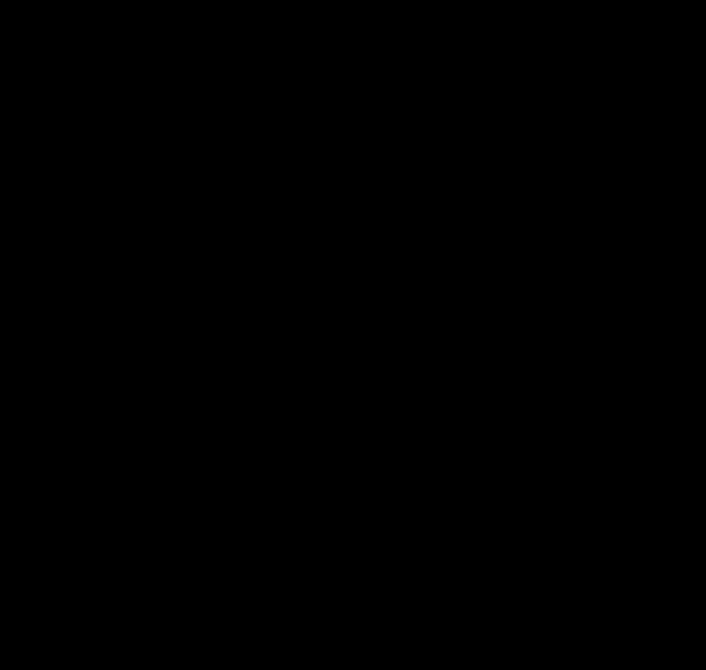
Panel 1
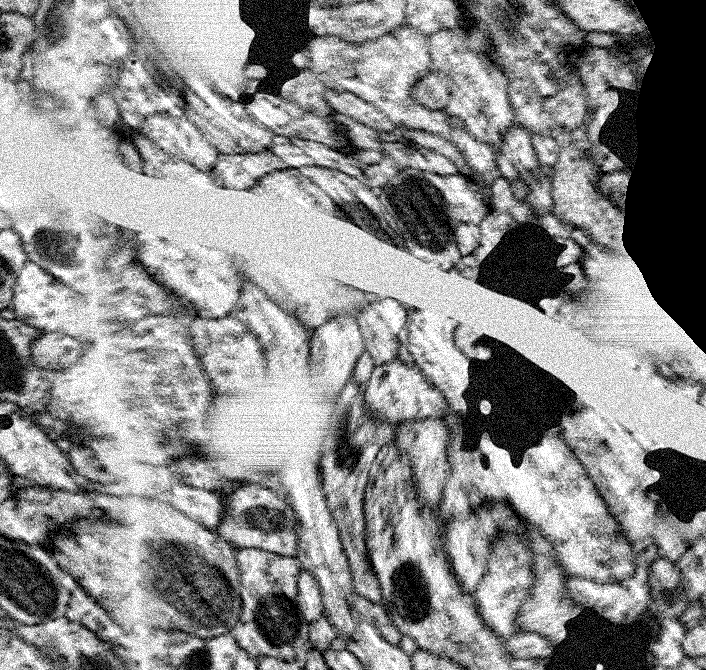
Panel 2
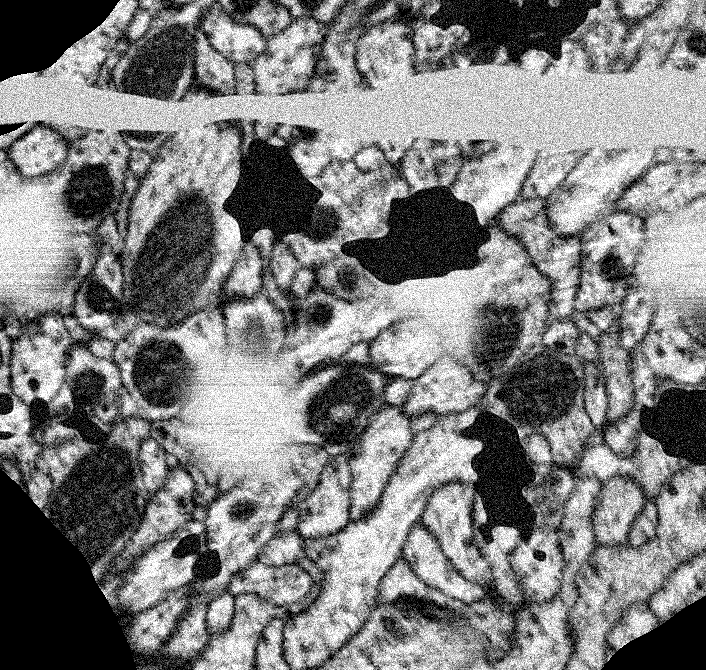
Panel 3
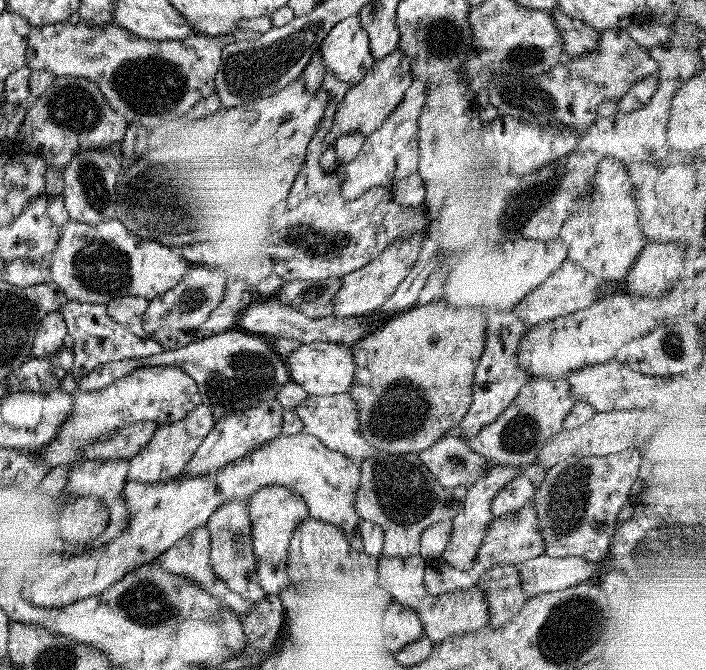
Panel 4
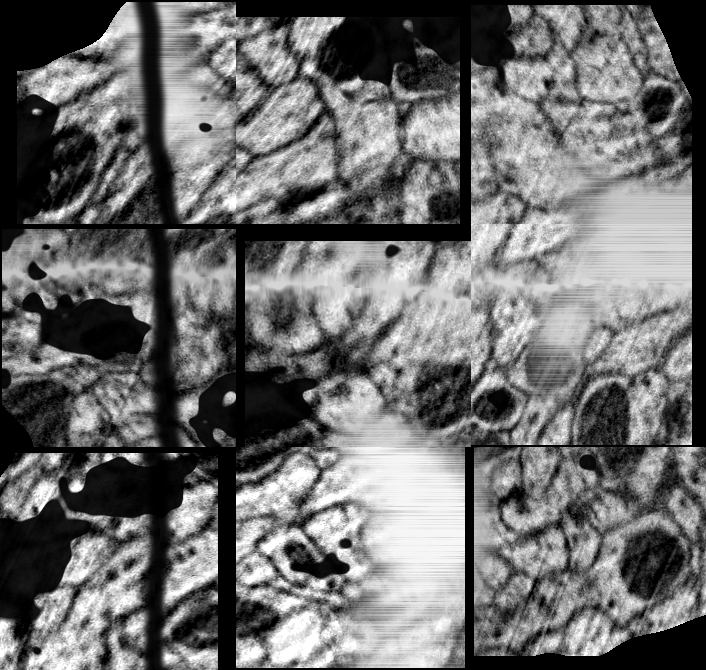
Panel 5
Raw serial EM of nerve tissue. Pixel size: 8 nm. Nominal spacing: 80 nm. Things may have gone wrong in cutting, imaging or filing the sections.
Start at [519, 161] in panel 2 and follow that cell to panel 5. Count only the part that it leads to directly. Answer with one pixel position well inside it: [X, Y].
[493, 570]

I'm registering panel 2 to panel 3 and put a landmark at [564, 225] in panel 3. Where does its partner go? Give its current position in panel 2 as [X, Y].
[245, 138]

